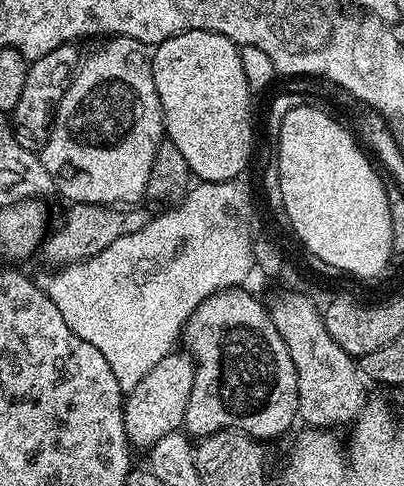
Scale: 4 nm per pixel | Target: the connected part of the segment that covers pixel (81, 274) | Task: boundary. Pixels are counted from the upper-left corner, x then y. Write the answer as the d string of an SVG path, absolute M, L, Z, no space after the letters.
M232 178L222 182L198 181L182 202L161 212L158 218L157 215L150 217L149 222L143 224L143 228L139 228L139 232L131 232L131 236L122 236L121 239L115 240L115 244L107 244L107 248L103 248L103 252L99 252L87 260L74 262L71 266L62 266L49 272L53 274L46 276L45 282L43 281L43 289L45 295L55 304L55 308L59 308L63 320L67 320L67 328L71 328L71 332L75 332L75 336L79 336L79 340L87 340L87 344L99 348L100 354L107 359L111 372L115 372L115 380L119 380L119 388L122 392L128 392L135 388L135 384L139 384L139 380L143 380L143 376L147 376L147 372L151 372L151 368L155 368L155 364L159 364L163 360L163 356L174 353L176 346L173 345L176 342L178 345L187 320L195 312L195 308L199 308L199 304L203 304L203 300L207 300L220 290L240 287L244 283L241 281L249 273L254 273L253 244L254 239L249 238L249 186L245 180Z

